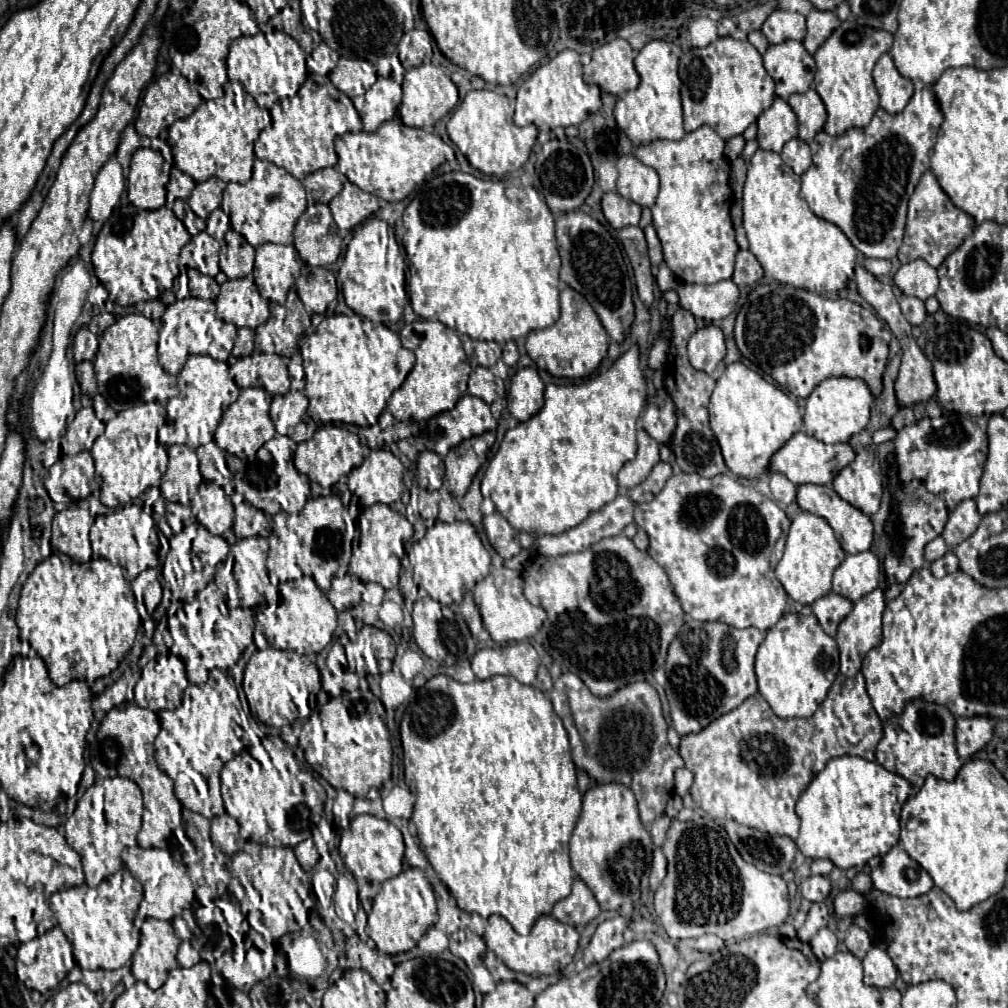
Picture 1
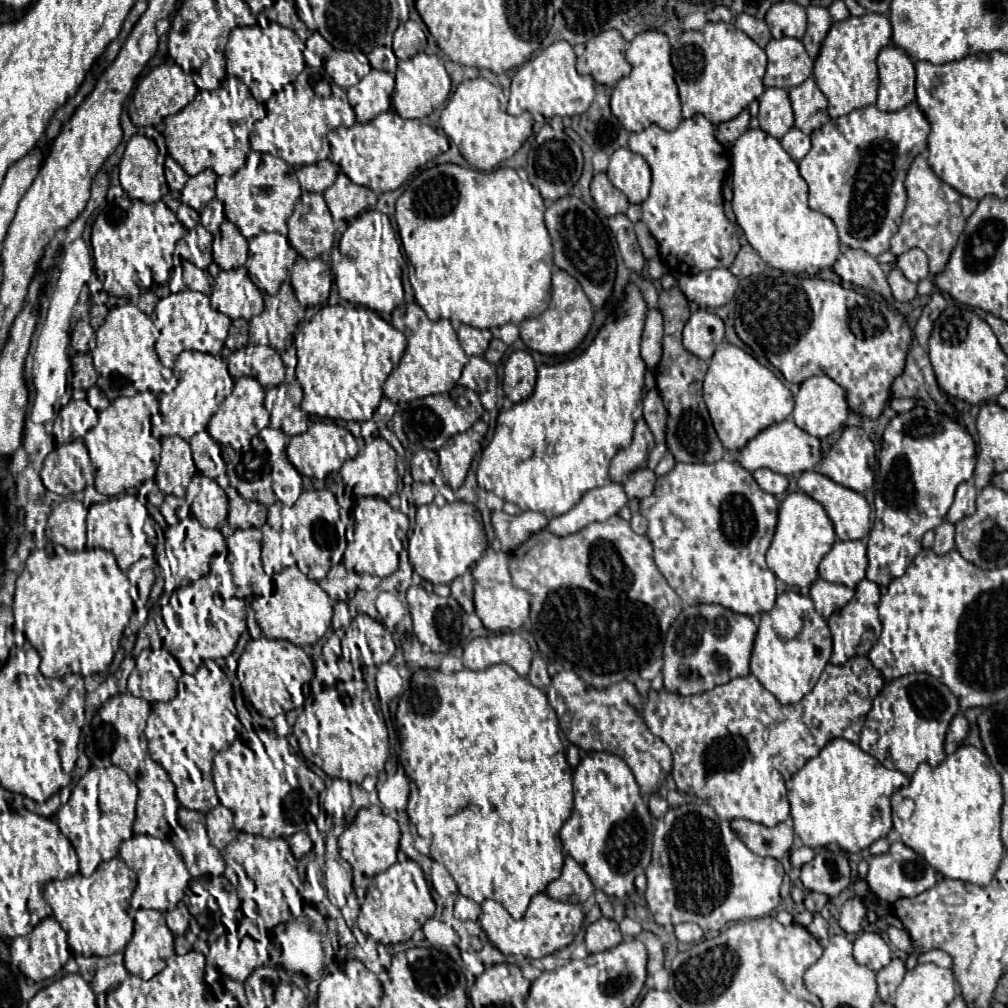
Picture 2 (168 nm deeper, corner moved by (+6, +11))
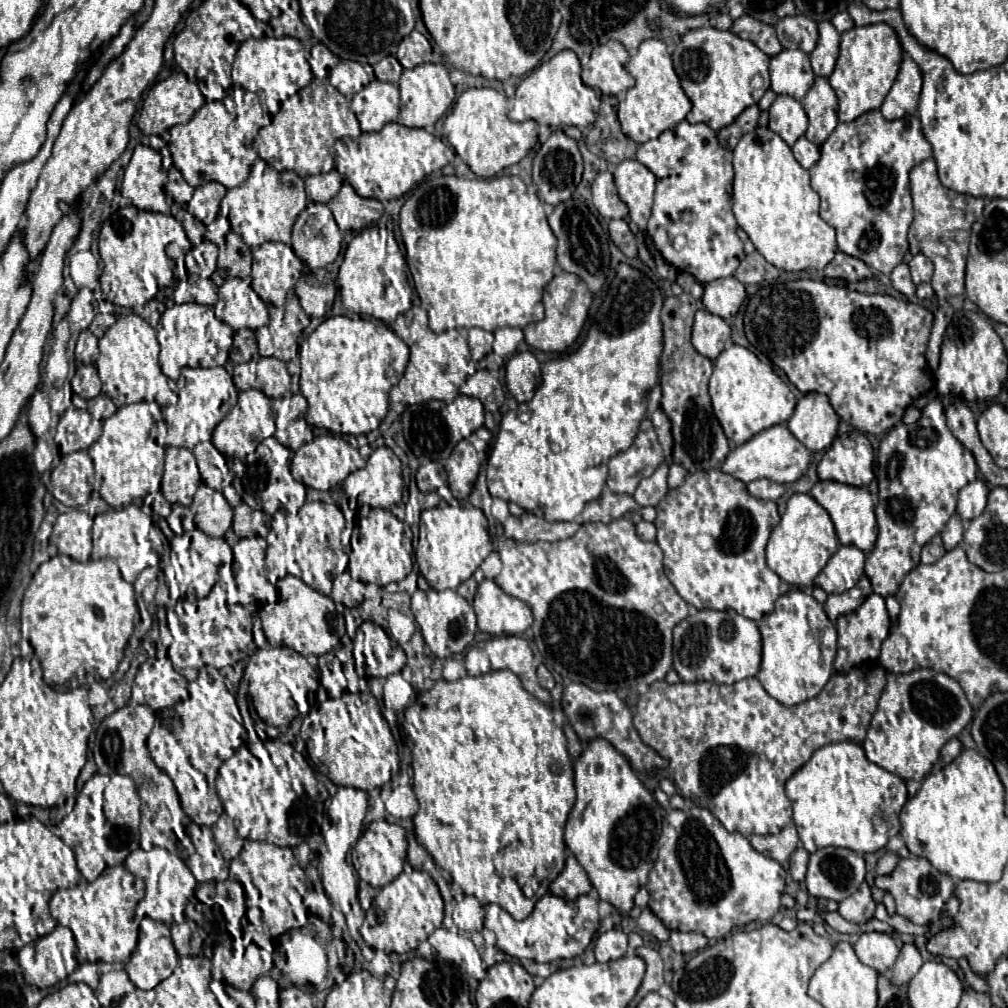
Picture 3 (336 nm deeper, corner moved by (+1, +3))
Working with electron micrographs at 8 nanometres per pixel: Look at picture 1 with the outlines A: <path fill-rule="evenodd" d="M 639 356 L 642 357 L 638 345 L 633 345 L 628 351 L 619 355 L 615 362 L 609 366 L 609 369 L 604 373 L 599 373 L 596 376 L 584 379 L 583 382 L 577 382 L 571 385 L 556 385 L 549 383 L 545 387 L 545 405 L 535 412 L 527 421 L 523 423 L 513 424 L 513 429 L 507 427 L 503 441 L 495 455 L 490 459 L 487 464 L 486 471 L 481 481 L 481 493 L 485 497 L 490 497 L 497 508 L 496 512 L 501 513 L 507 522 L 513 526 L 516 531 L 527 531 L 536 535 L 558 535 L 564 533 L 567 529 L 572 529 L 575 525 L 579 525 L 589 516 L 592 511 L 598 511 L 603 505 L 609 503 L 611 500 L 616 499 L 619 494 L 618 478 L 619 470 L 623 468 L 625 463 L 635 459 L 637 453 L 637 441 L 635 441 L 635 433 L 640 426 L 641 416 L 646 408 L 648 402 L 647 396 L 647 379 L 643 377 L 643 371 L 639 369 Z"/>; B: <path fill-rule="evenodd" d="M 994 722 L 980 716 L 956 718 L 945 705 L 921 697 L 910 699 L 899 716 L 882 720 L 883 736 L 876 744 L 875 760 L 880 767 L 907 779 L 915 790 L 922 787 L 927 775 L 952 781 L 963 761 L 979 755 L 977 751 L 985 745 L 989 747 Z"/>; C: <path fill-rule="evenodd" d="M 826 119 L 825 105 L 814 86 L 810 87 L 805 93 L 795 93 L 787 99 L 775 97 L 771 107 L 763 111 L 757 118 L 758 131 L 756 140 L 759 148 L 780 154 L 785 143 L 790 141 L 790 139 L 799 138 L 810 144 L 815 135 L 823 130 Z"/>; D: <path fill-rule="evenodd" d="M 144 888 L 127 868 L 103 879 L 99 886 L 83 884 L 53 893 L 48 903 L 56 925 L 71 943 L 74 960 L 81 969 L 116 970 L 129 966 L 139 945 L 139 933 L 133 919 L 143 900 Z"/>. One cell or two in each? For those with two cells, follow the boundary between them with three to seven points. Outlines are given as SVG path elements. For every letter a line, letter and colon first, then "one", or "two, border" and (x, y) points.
A: one
B: two, border (956, 718), (954, 729), (955, 747), (958, 757), (962, 761)
C: two, border (786, 99), (797, 119), (798, 137)
D: one

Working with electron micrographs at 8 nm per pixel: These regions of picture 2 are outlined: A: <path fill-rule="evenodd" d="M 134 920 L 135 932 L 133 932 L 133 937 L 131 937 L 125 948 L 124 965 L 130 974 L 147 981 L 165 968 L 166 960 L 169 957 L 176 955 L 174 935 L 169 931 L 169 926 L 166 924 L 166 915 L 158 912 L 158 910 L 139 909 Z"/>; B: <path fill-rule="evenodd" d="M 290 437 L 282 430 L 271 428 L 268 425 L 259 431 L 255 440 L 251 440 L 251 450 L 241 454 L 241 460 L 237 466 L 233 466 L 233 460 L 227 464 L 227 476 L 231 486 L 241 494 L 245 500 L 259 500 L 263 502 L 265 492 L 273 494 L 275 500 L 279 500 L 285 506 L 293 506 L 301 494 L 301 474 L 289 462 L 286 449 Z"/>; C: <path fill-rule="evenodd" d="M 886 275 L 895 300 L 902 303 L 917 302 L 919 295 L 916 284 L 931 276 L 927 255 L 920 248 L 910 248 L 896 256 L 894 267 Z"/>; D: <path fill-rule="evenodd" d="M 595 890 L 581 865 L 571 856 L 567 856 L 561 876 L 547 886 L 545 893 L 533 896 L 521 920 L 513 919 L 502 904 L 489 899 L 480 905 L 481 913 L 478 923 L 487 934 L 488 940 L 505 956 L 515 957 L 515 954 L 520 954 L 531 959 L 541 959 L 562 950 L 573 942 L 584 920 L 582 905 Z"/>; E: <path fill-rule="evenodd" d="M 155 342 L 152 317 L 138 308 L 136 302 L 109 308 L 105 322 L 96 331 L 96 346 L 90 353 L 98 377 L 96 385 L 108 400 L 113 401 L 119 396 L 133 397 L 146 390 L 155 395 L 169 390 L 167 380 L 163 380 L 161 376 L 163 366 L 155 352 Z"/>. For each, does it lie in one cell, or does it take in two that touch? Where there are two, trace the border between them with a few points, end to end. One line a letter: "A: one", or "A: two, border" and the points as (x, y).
A: one
B: one
C: two, border (894, 267), (905, 276), (915, 285)
D: two, border (545, 893), (558, 901), (579, 903), (581, 905)
E: one

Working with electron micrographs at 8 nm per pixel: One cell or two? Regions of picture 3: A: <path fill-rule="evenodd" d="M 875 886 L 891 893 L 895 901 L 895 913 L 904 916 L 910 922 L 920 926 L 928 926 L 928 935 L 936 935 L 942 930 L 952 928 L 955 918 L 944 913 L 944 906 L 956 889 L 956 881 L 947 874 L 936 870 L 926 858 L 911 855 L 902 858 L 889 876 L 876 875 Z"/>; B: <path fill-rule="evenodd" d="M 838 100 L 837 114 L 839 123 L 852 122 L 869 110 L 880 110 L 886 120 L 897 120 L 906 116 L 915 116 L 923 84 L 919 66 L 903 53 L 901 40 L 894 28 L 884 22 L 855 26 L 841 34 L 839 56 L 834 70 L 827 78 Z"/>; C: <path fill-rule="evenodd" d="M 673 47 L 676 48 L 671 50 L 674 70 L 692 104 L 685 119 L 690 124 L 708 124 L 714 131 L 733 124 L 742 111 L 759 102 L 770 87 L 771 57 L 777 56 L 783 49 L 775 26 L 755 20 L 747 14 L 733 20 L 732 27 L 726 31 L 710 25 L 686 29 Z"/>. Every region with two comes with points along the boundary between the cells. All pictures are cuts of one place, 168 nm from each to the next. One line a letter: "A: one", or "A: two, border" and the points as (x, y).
A: one
B: two, border (904, 54), (899, 64), (899, 69), (879, 108)
C: two, border (729, 28), (734, 34), (755, 43), (770, 57)

